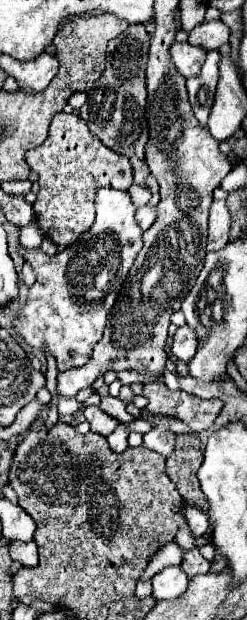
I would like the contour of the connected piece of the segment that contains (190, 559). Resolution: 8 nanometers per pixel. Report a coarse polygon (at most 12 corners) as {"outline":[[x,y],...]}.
{"outline":[[198,547],[184,553],[180,567],[188,577],[208,573],[210,563]]}

